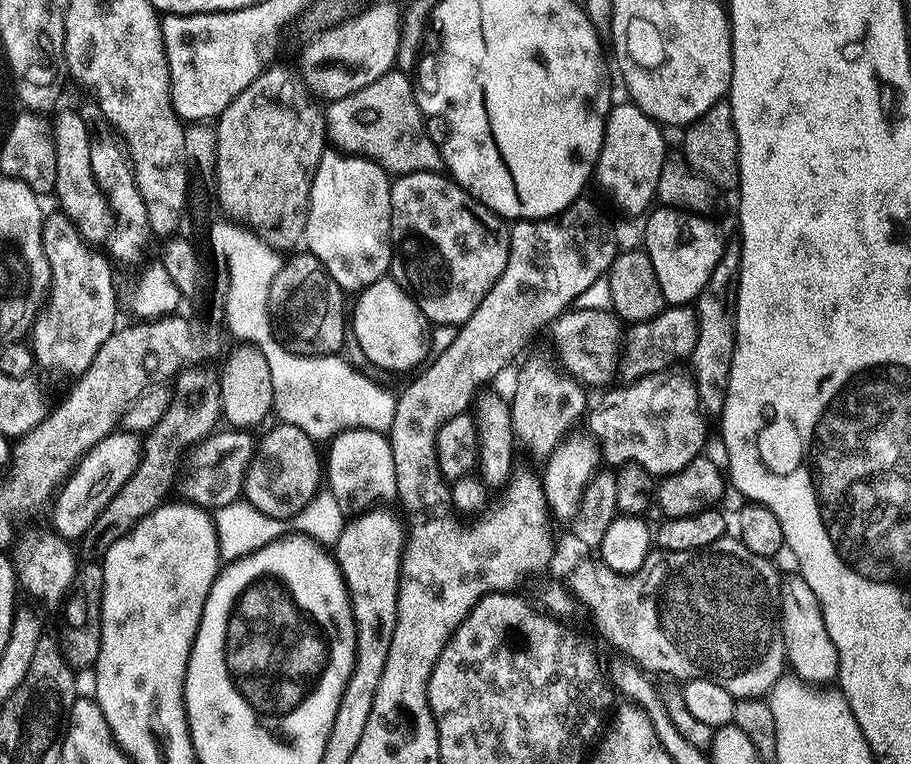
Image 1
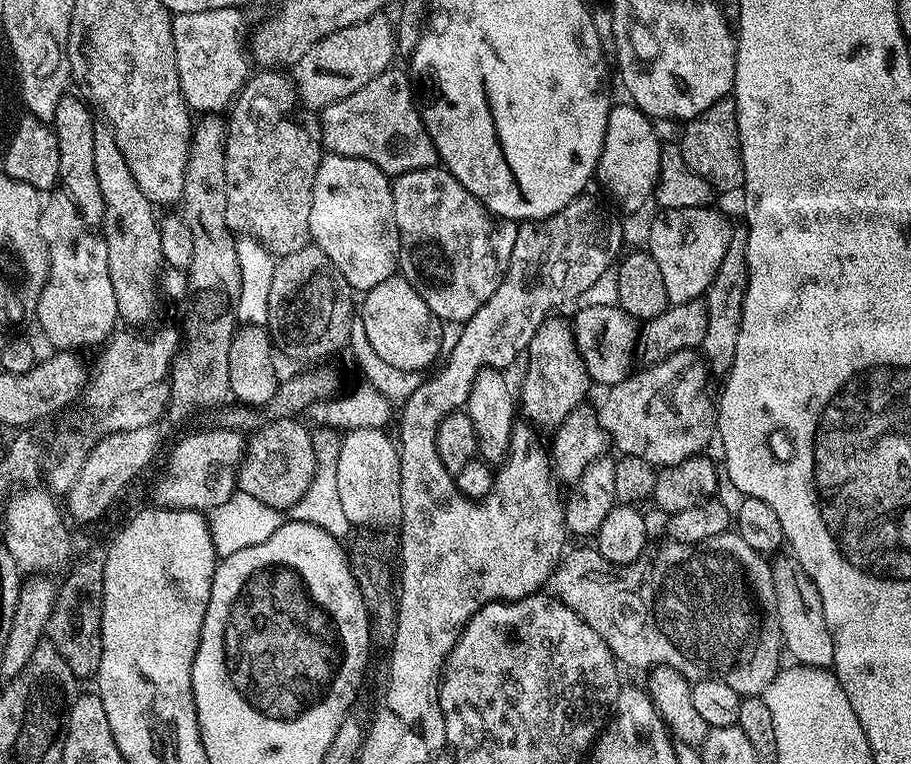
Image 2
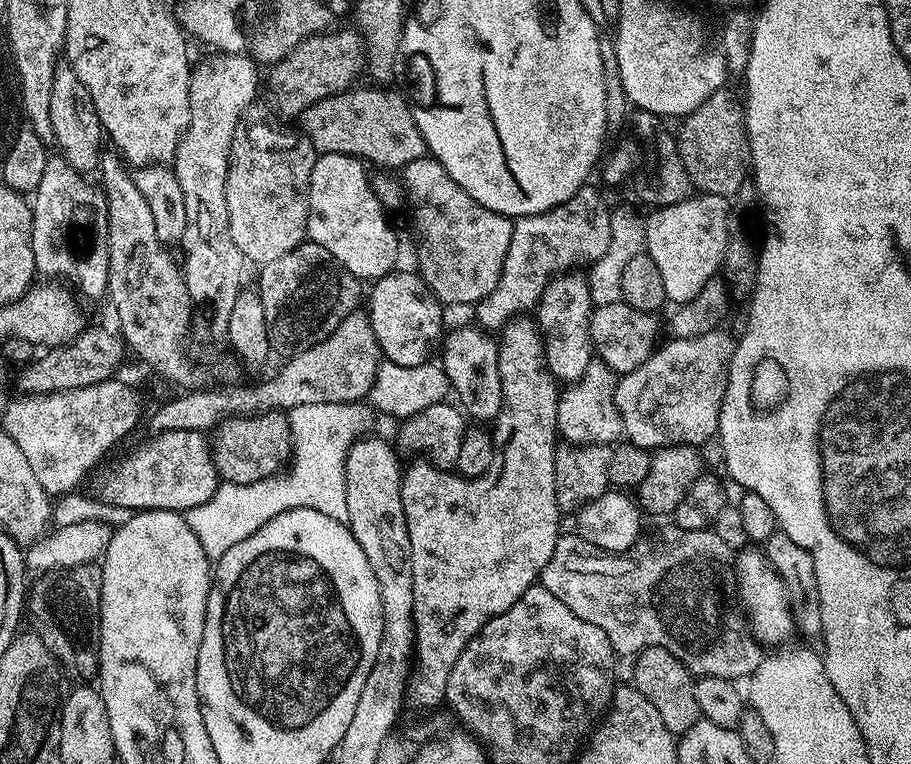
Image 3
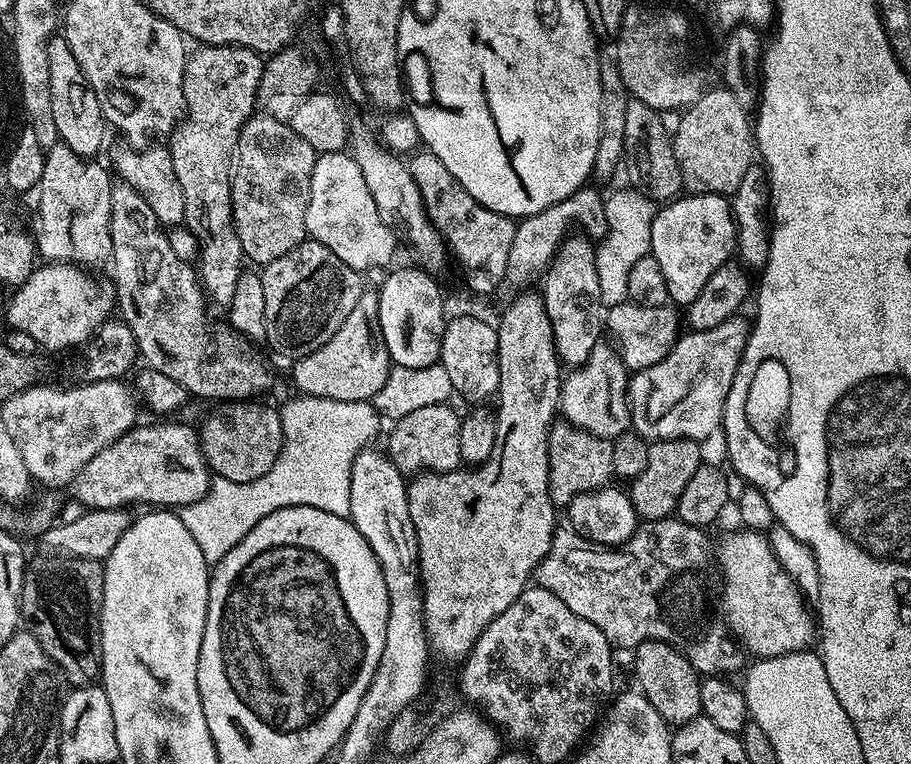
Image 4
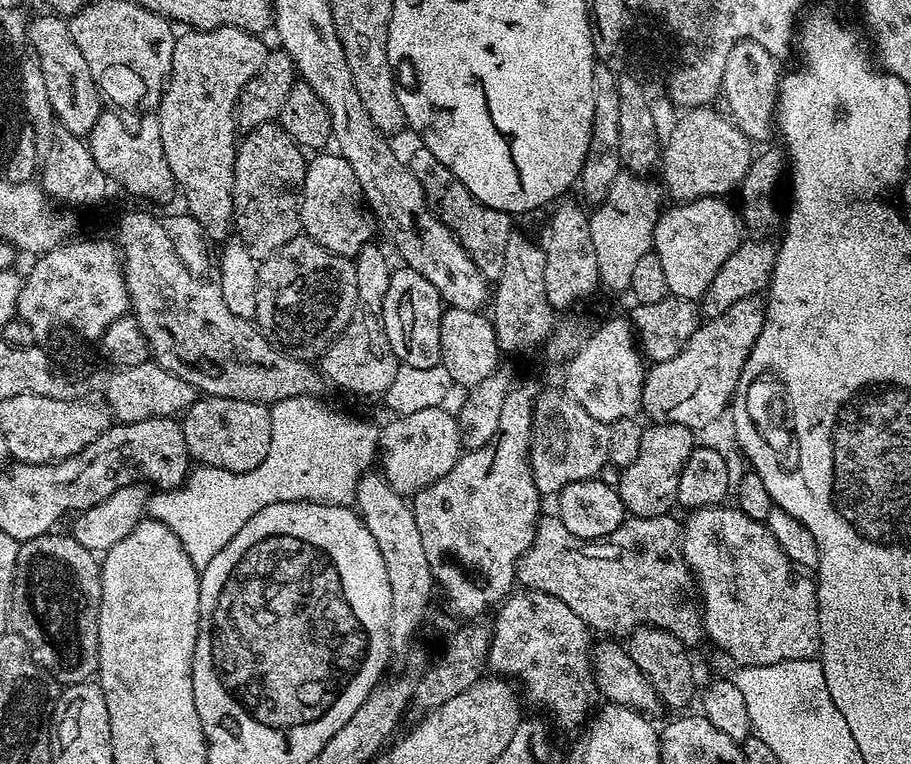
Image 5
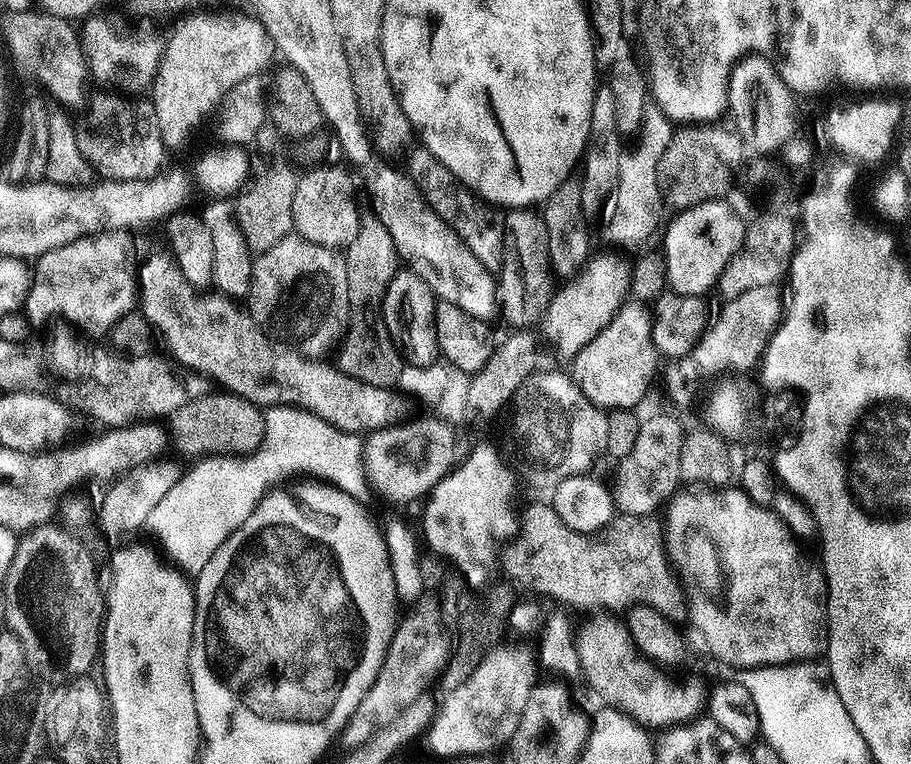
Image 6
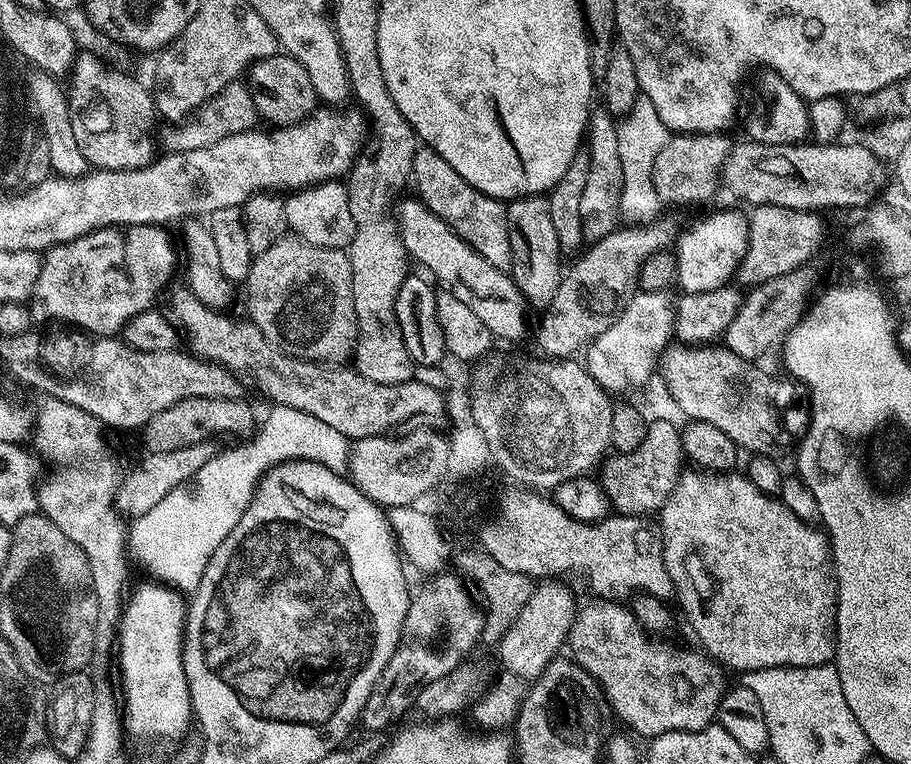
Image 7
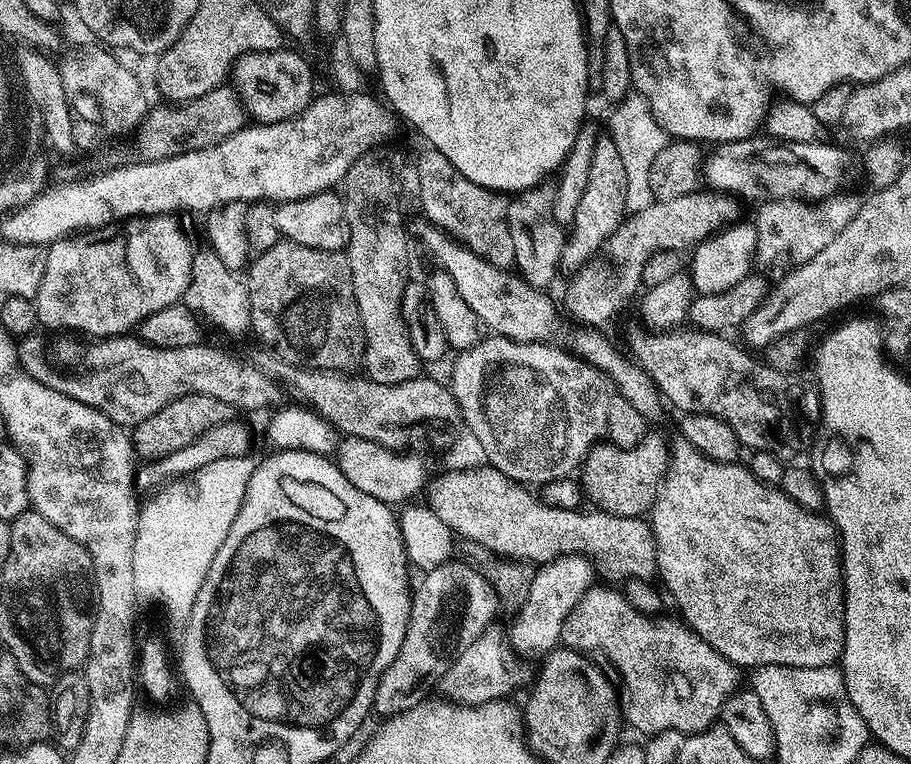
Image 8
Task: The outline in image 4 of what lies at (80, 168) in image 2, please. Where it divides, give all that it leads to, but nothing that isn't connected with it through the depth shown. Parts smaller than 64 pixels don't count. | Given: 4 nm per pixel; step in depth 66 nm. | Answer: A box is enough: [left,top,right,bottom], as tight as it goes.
[48,35,106,158]

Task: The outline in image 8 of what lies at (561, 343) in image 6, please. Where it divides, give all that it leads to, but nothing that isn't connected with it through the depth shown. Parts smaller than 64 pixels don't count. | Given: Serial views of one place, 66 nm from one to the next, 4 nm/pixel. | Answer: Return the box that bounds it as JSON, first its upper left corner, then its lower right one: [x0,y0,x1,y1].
[564,190,741,326]

